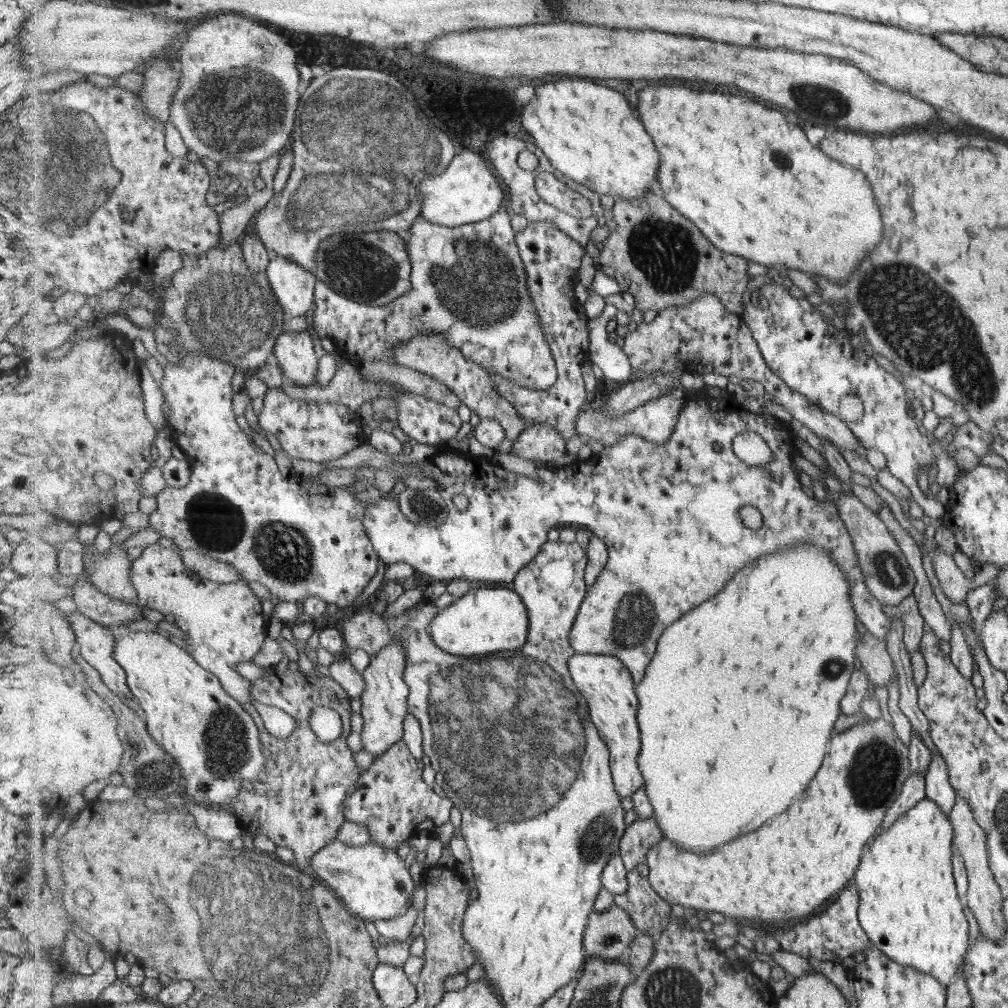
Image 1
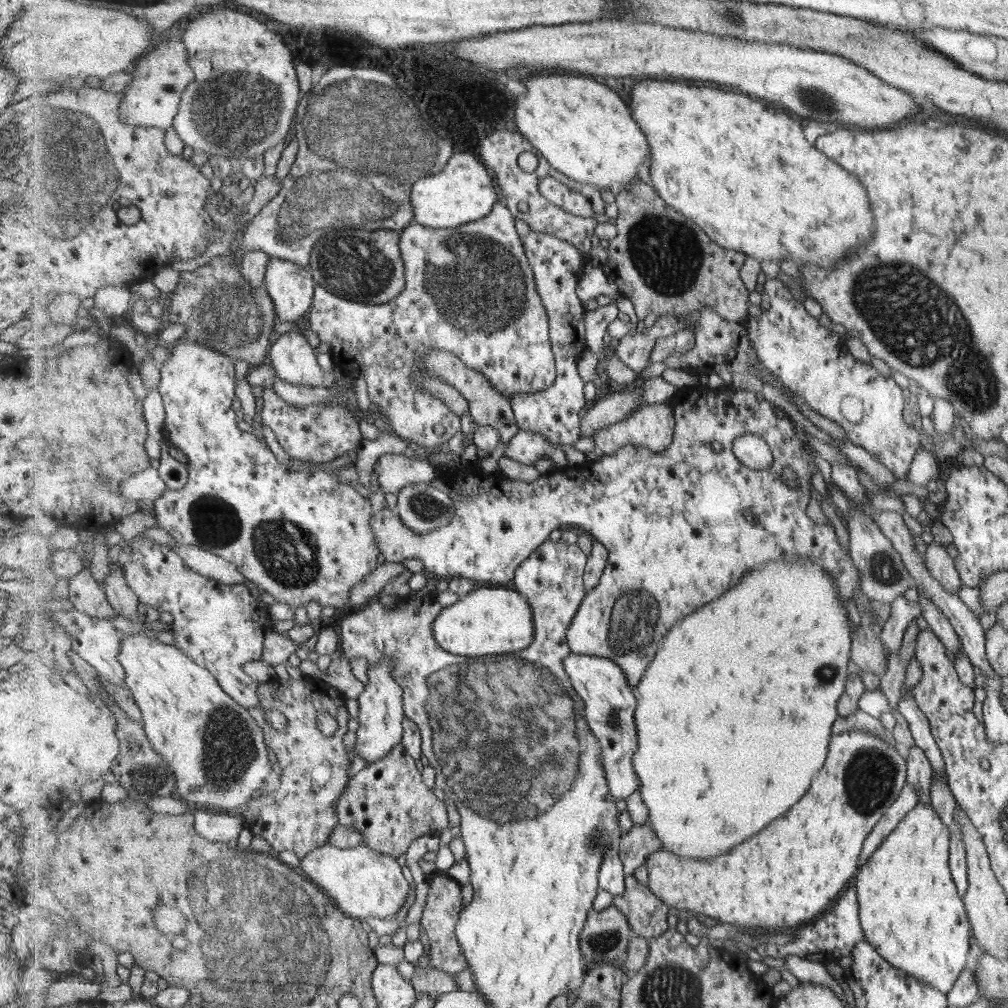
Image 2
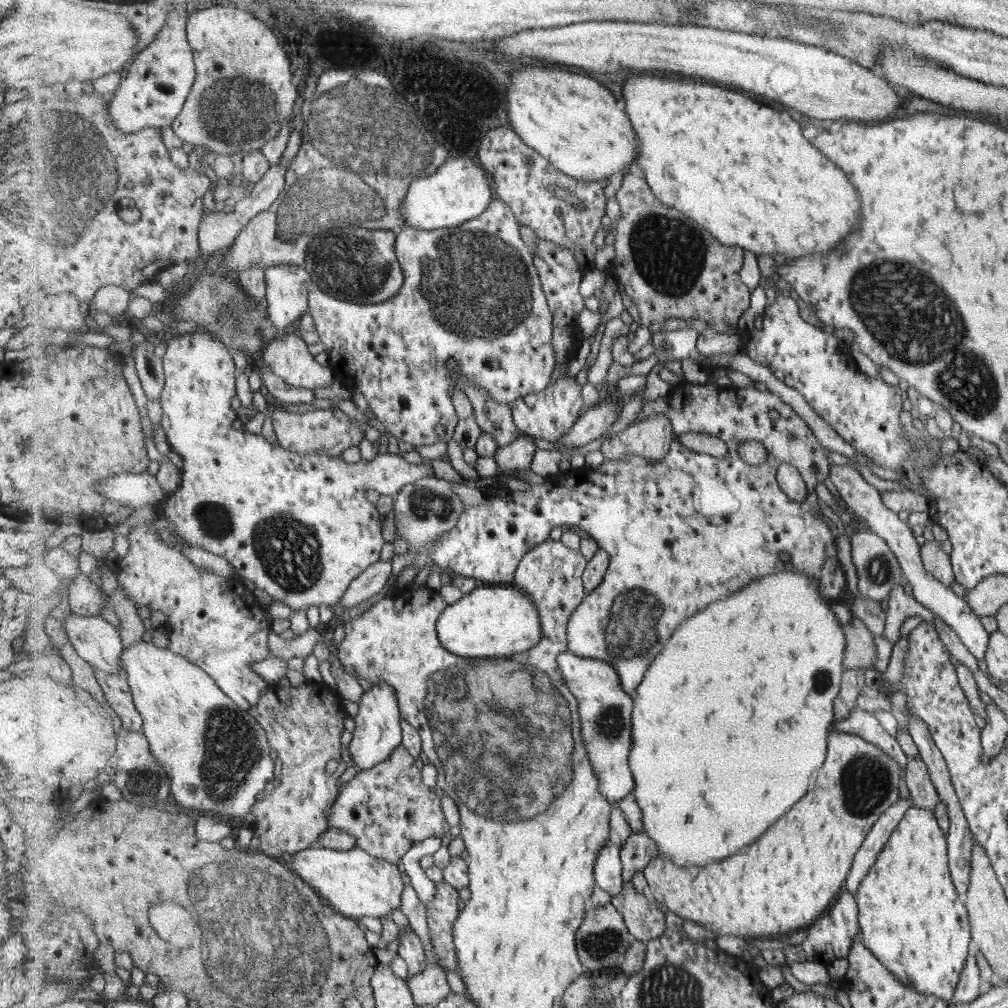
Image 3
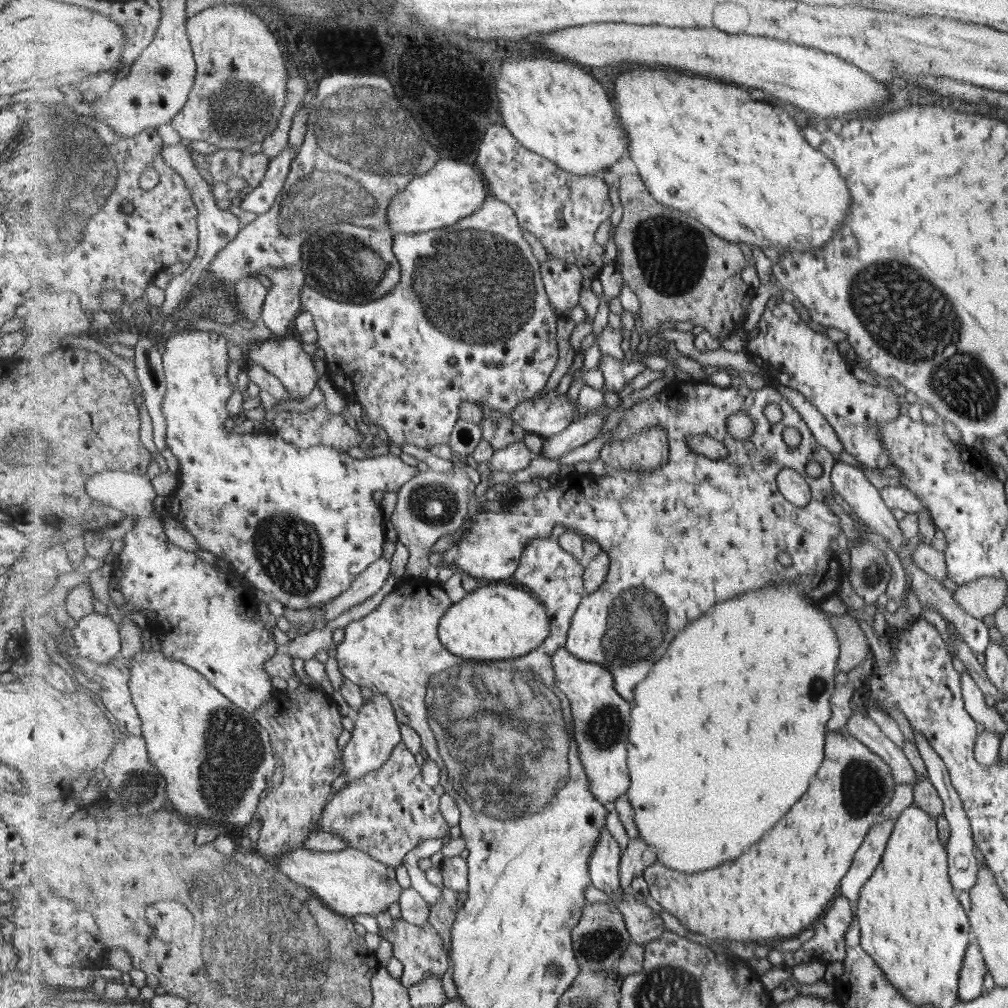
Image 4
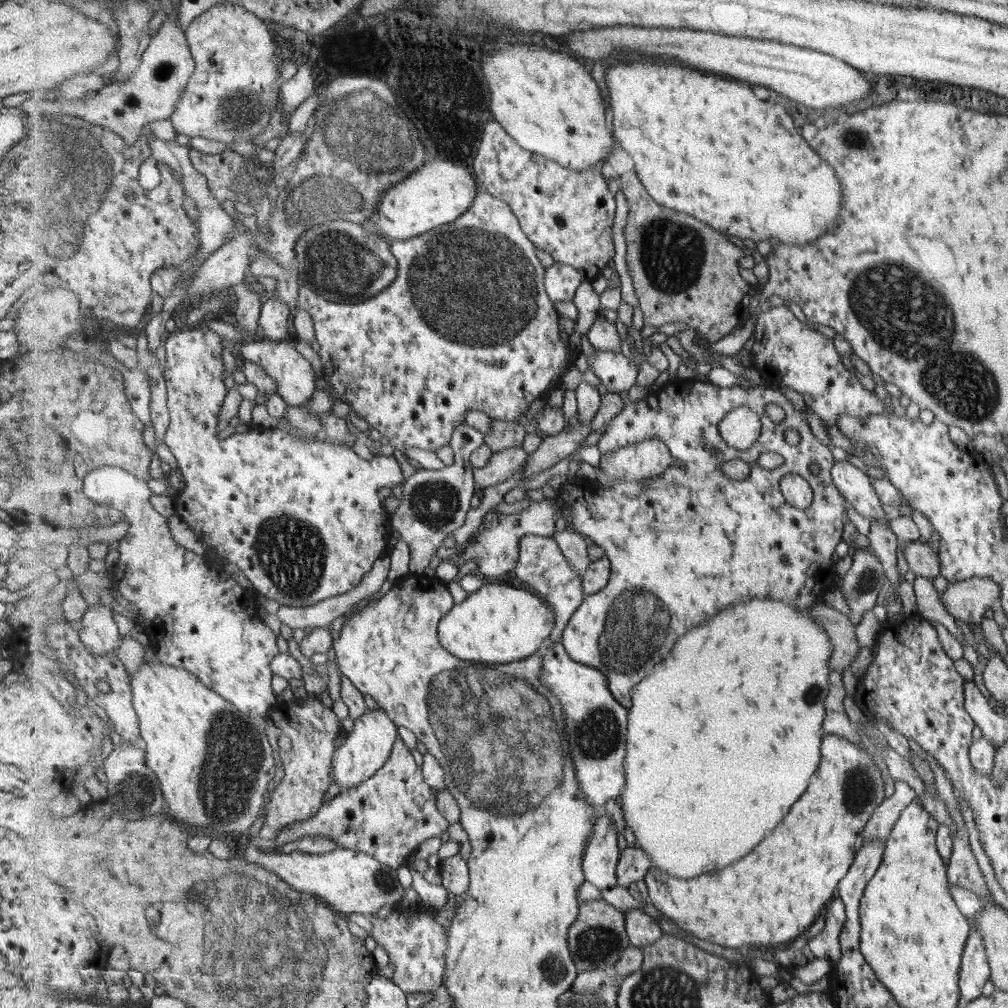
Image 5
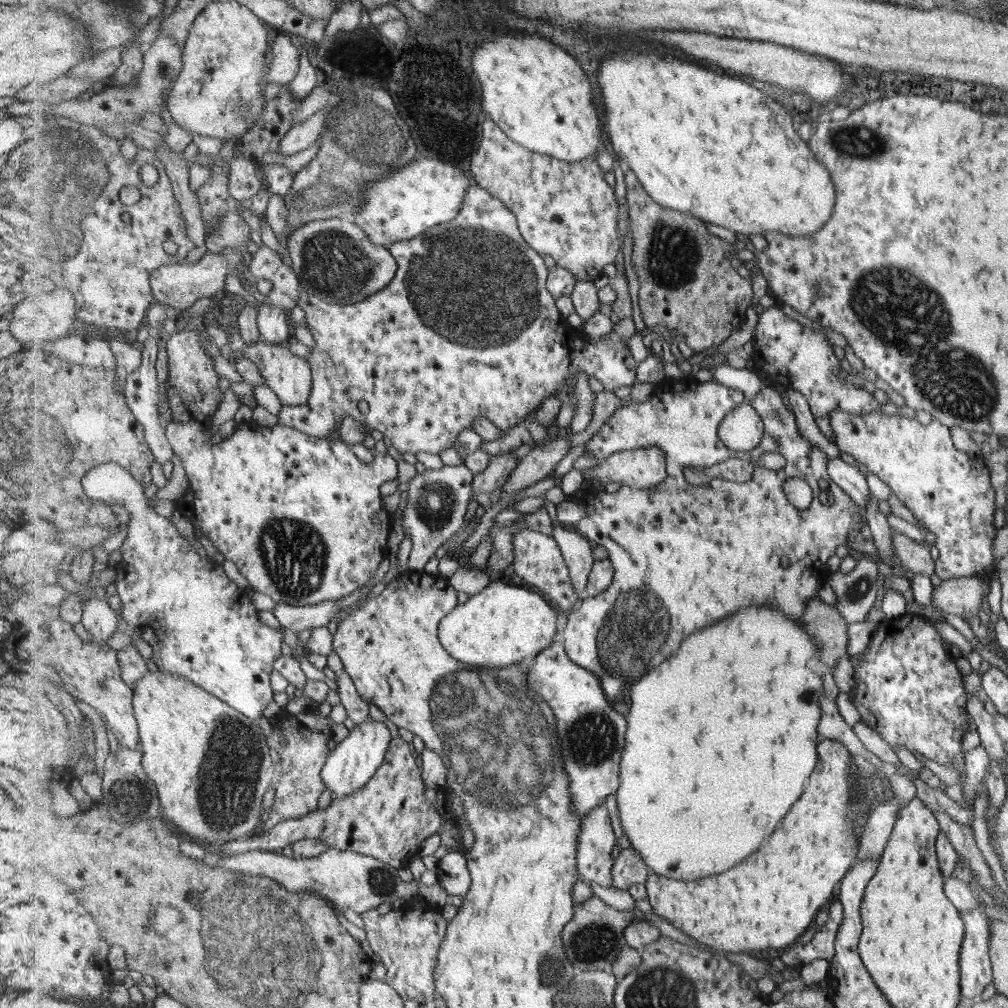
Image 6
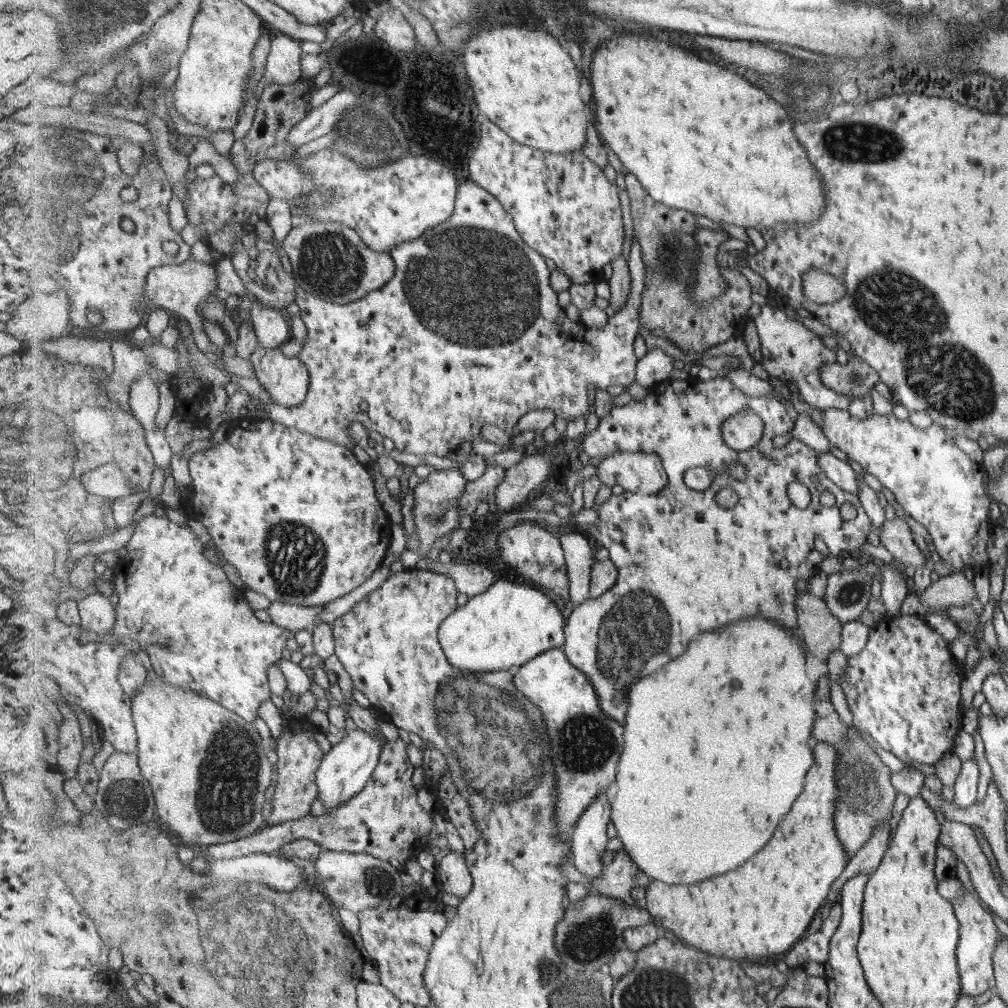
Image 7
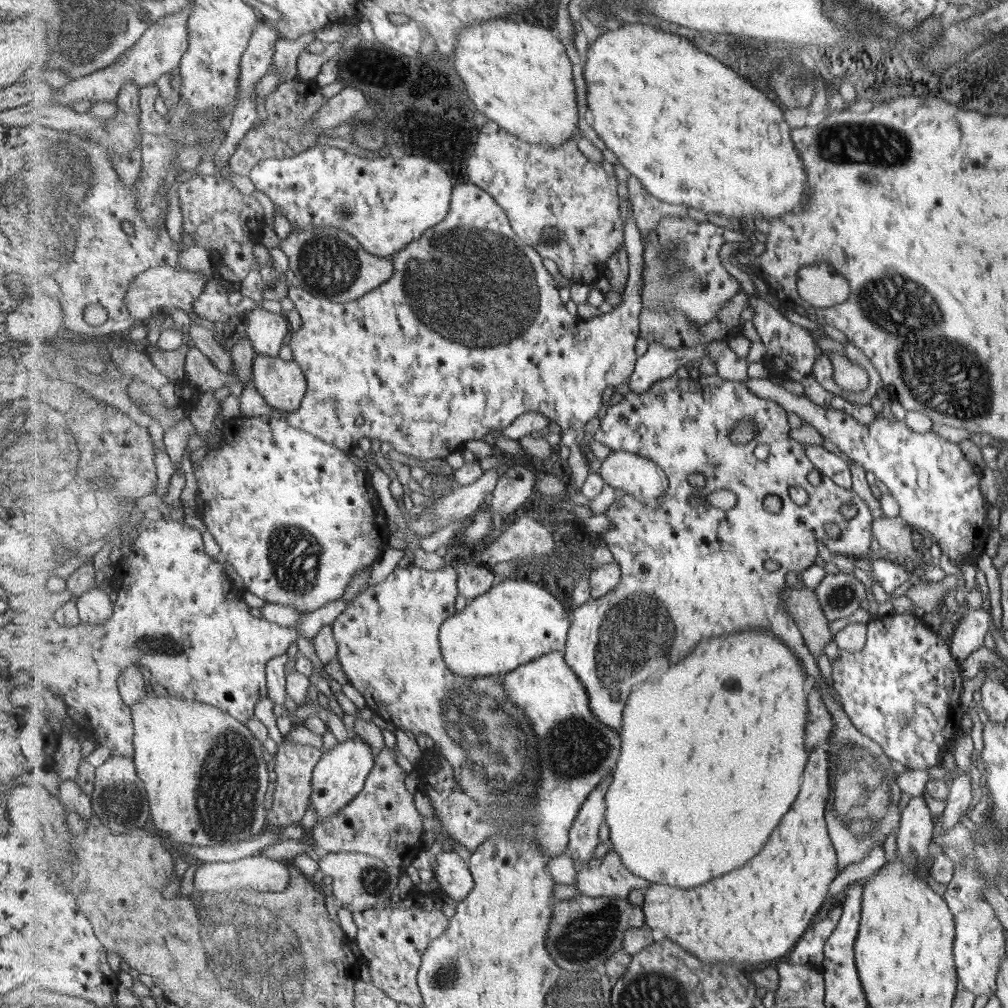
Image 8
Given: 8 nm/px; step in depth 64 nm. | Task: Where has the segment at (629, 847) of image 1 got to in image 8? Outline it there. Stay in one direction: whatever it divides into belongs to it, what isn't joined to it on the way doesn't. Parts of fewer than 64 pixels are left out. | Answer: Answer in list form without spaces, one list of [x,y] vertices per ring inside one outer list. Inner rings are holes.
[[[609,850],[607,859],[601,861],[601,866],[579,870],[574,885],[581,890],[581,895],[627,899],[633,890],[647,890],[652,883],[635,876],[623,864],[623,858],[617,851]]]

